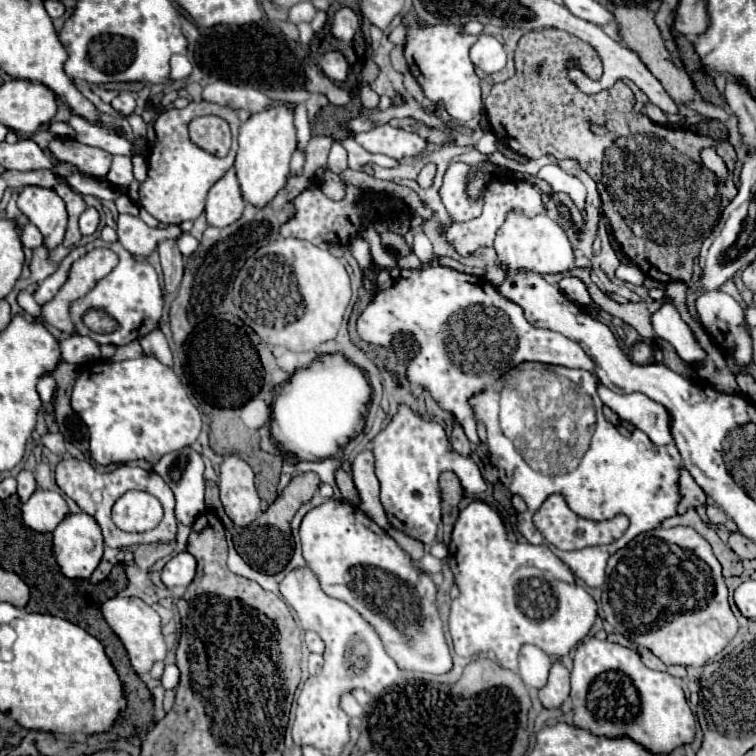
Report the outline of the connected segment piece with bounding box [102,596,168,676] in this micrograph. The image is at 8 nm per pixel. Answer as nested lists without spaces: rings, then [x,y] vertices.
[[[110,598],[108,602],[102,604],[102,614],[104,620],[108,622],[108,626],[116,632],[116,636],[122,640],[128,656],[130,656],[130,664],[136,670],[138,676],[150,672],[152,664],[158,660],[166,658],[166,642],[160,630],[160,616],[140,598]]]

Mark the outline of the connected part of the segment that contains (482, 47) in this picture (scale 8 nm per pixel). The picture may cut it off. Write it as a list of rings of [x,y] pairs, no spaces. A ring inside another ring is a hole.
[[[480,34],[478,42],[470,50],[470,58],[476,68],[488,74],[500,72],[506,66],[504,46],[490,34]]]

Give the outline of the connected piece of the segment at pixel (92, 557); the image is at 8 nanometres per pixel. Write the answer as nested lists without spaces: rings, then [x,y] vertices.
[[[68,514],[52,532],[54,536],[54,558],[68,578],[90,578],[90,574],[96,570],[98,562],[102,560],[102,550],[104,550],[104,540],[98,522],[86,514]]]

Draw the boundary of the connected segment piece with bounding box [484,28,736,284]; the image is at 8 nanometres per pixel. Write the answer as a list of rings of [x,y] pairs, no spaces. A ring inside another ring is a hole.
[[[556,28],[532,30],[520,38],[514,56],[516,74],[502,84],[494,84],[484,102],[496,138],[528,158],[540,158],[544,154],[552,154],[560,160],[576,158],[590,176],[598,172],[598,186],[600,190],[608,186],[612,212],[620,218],[618,222],[610,222],[610,232],[630,262],[652,280],[664,284],[676,280],[688,282],[700,244],[722,210],[718,182],[714,174],[700,164],[700,150],[714,146],[728,170],[734,172],[736,152],[732,144],[690,130],[664,128],[650,122],[648,116],[636,114],[632,90],[622,80],[594,96],[582,94],[568,80],[564,68],[568,58],[576,58],[592,80],[600,80],[602,62],[588,42]],[[592,124],[606,126],[608,132],[598,136],[590,130]]]

